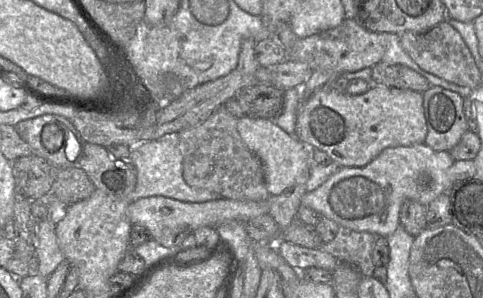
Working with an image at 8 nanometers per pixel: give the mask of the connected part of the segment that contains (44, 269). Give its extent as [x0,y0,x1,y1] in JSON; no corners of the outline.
[37,219,64,278]

